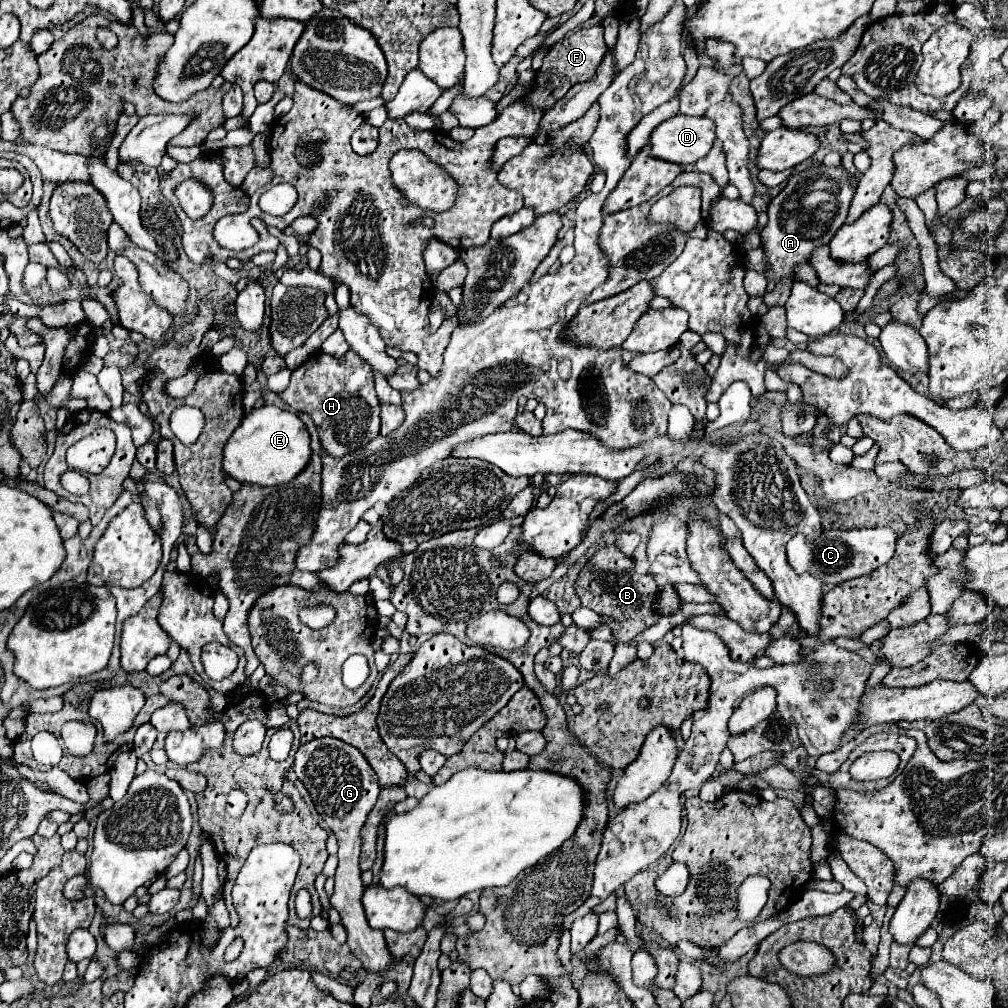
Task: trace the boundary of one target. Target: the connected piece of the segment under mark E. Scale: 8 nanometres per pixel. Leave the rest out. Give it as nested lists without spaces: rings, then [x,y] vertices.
[[[275,405],[253,409],[243,417],[223,447],[223,469],[241,483],[273,487],[295,479],[311,461],[311,435],[293,413]]]

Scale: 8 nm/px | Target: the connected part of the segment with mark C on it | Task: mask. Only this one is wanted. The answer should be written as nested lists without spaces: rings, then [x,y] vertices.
[[[823,529],[815,539],[797,535],[787,543],[787,563],[797,575],[811,573],[827,585],[839,585],[847,579],[869,575],[879,565],[885,565],[895,553],[899,535],[891,529]]]

